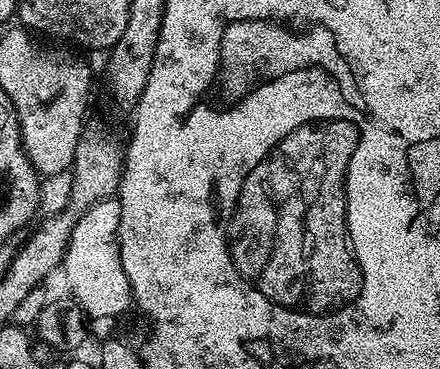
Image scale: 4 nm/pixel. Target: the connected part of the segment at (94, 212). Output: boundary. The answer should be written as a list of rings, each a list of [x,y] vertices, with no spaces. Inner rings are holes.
[[[114,197],[107,198],[104,201],[96,201],[93,207],[87,208],[79,216],[77,223],[73,227],[73,234],[70,235],[70,241],[66,247],[66,255],[63,256],[61,273],[65,275],[65,281],[70,289],[68,292],[82,306],[84,314],[90,318],[109,316],[118,318],[133,303],[131,284],[128,281],[128,276],[125,275],[124,269],[121,267],[119,245],[117,242],[120,217],[121,207],[118,198]]]

